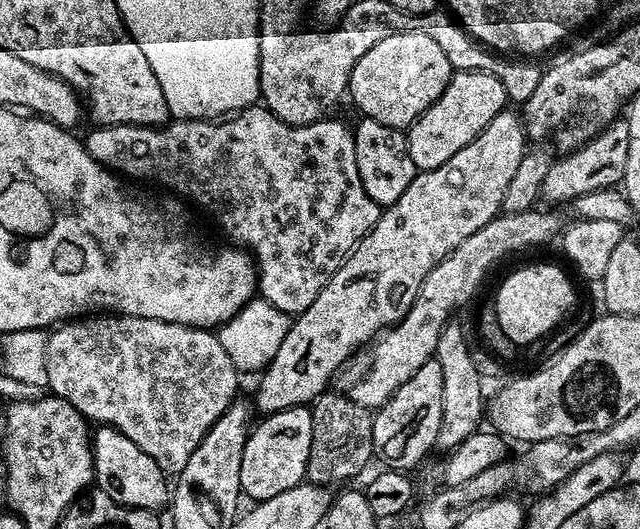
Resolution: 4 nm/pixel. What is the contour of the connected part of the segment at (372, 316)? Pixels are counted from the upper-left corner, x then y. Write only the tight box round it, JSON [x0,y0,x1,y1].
[257,110,527,414]

